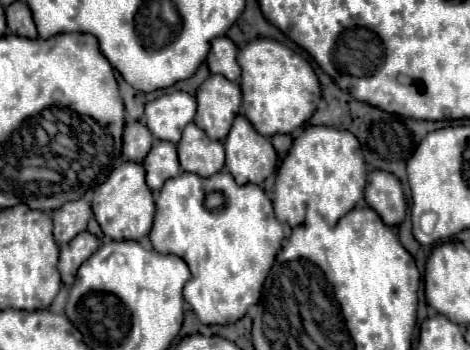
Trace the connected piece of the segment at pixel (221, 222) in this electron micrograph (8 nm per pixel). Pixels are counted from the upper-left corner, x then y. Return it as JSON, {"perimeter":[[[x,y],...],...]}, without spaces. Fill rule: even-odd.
{"perimeter":[[[221,170],[209,178],[201,178],[193,172],[183,172],[177,178],[163,184],[157,198],[155,222],[149,232],[153,248],[161,254],[173,254],[185,260],[191,270],[191,280],[183,288],[183,298],[191,304],[193,312],[203,324],[233,324],[245,316],[247,308],[258,303],[262,297],[263,284],[267,278],[277,252],[281,250],[283,226],[275,218],[271,200],[257,184],[237,186],[227,170]],[[211,192],[221,192],[225,202],[221,208],[207,208],[205,198]]]}

